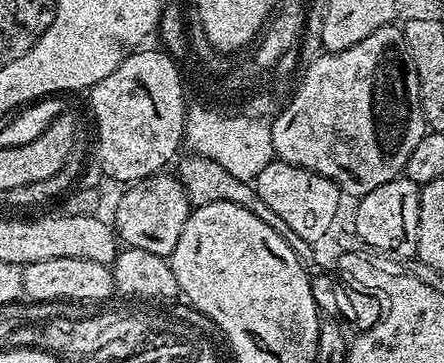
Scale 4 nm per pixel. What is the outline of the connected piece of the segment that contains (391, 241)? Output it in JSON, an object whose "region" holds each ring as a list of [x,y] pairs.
{"region":[[[404,176],[379,184],[375,192],[367,192],[356,199],[357,211],[353,214],[353,230],[373,250],[381,254],[398,254],[412,259],[419,240],[419,204],[421,186]]]}

